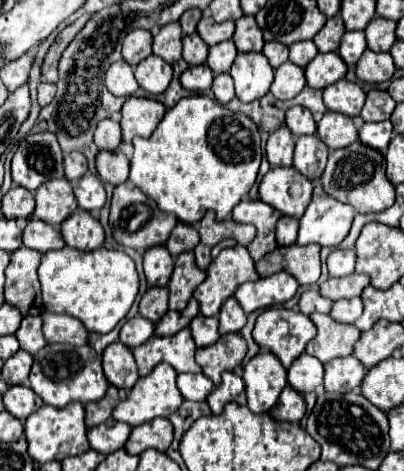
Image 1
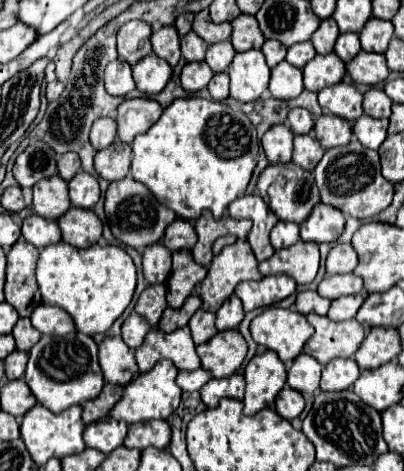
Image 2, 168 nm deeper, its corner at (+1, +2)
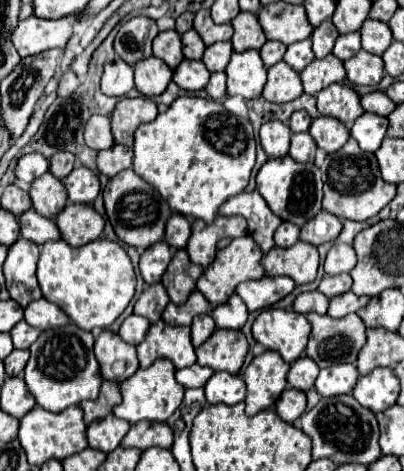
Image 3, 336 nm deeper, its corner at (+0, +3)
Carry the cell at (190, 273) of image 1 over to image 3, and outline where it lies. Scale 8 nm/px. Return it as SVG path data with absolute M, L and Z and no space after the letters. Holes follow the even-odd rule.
M177 250L163 276L163 286L173 304L185 304L189 294L195 290L195 282L203 274L203 268L193 264L187 250Z

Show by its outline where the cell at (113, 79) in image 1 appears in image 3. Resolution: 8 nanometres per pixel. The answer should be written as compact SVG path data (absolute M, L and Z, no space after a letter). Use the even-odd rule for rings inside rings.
M115 60L105 64L101 92L107 96L125 96L133 88L133 68L125 60Z

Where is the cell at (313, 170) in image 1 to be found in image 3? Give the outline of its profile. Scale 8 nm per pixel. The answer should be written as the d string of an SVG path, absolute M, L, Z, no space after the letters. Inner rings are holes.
M301 132L301 134L293 134L291 136L291 150L289 156L297 162L313 162L317 152L317 144L311 138L309 132Z

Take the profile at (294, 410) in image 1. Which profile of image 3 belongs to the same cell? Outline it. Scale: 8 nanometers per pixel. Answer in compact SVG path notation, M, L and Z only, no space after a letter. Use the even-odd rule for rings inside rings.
M285 388L285 392L277 398L275 410L285 422L295 422L305 412L305 392L297 388Z

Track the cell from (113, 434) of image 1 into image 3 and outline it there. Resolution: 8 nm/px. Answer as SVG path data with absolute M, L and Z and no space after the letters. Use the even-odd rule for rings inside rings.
M109 414L103 420L95 420L93 424L89 424L87 428L87 438L89 438L89 446L97 448L105 454L109 454L111 450L115 450L119 446L119 442L123 440L123 436L129 430L129 422Z

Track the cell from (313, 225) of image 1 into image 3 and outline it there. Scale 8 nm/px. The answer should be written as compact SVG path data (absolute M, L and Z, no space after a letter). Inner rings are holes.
M321 210L317 216L313 216L313 220L305 222L299 234L299 240L309 242L309 244L323 244L323 242L331 242L341 234L341 220L325 210Z

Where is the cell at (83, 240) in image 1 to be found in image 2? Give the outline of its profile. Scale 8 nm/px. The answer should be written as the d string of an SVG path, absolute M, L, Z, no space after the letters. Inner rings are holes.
M70 207L58 221L62 241L74 247L90 247L102 237L102 221L92 209Z

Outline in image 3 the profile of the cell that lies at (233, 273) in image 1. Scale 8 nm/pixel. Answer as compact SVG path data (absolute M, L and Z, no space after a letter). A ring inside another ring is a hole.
M241 236L235 238L227 248L219 250L213 264L209 264L209 268L203 272L203 276L197 280L197 290L209 300L209 304L215 308L219 304L225 304L225 300L229 300L229 296L233 294L235 286L245 282L245 280L257 280L265 276L265 270L261 266L261 250L257 248L255 240L251 236Z

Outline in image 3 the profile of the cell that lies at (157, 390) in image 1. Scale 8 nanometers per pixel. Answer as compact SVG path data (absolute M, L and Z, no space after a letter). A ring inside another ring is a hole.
M159 358L155 364L151 364L151 368L137 370L135 376L121 382L123 402L117 408L113 408L113 414L127 420L129 424L135 424L141 420L165 422L179 408L183 400L183 390L185 388L175 380L175 366L169 360Z

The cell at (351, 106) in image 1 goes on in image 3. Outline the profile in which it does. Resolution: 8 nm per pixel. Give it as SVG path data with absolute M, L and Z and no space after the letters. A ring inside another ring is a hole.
M331 84L317 94L317 110L351 126L365 110L359 104L359 94L349 84Z

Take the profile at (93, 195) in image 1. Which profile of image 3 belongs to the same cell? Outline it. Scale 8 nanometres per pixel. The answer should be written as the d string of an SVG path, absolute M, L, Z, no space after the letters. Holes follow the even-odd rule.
M77 166L69 176L67 176L67 194L71 202L79 204L93 204L95 198L99 196L99 180L97 176L83 166Z

